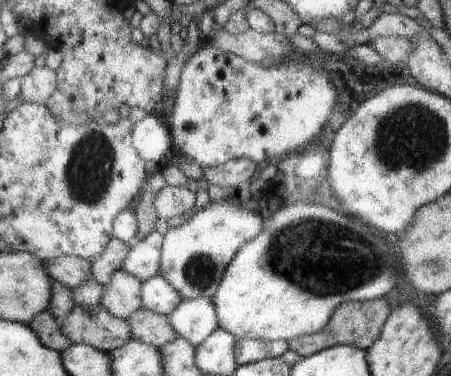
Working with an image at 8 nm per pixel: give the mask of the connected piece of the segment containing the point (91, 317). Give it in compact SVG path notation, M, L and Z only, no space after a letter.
M74 305L59 326L69 342L87 344L105 353L132 339L127 320L109 314L101 306Z

